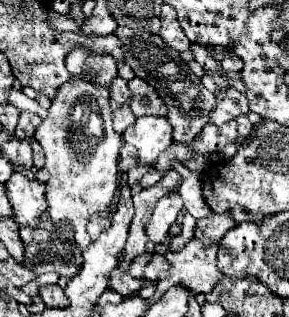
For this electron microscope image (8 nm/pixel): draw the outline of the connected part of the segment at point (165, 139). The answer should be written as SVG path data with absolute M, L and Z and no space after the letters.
M147 115L139 117L135 125L123 133L123 139L139 151L139 163L153 165L157 157L173 143L171 131L173 129L165 117Z

